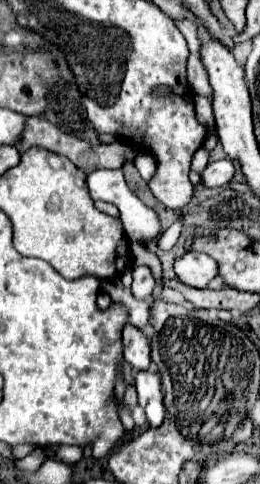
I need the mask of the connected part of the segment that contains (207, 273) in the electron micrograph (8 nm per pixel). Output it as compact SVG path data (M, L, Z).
M187 252L175 262L177 278L193 288L207 288L207 284L217 278L217 262L203 252Z

